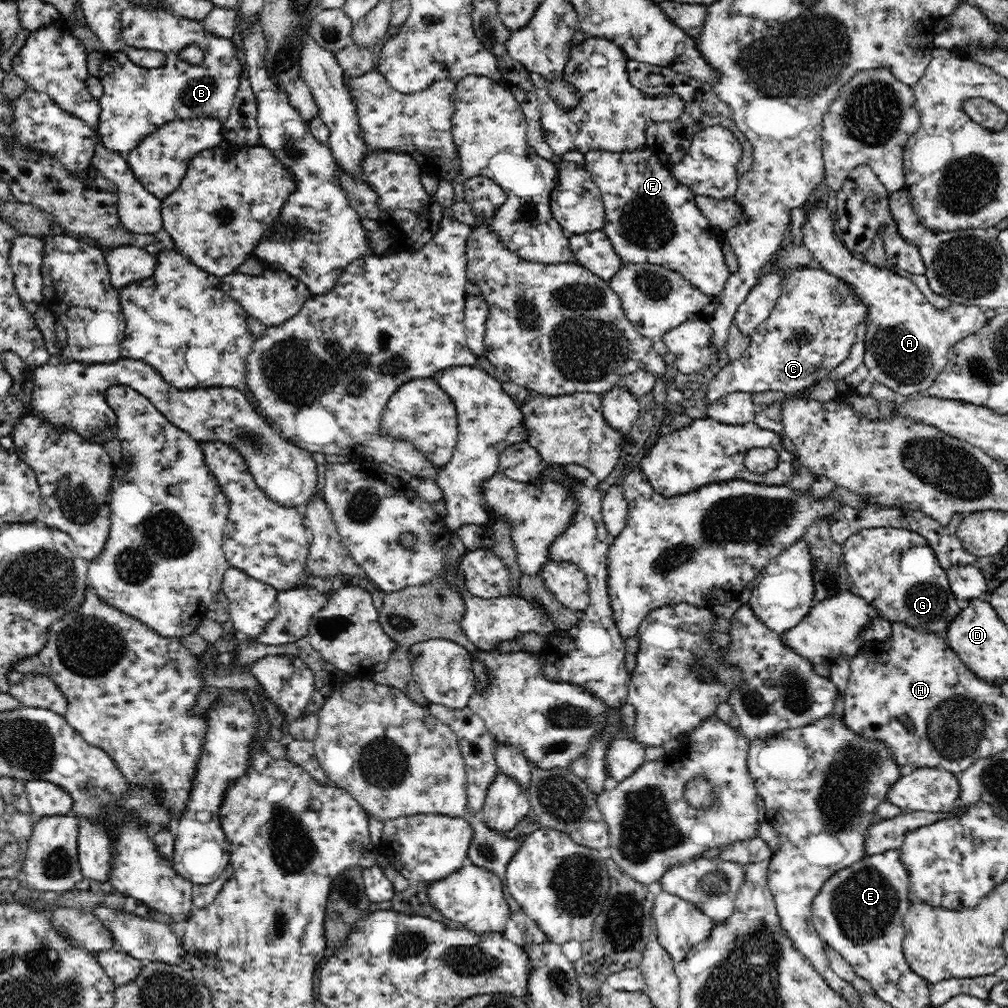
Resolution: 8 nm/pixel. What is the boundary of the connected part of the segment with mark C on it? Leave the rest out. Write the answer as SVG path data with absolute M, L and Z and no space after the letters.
M809 267L787 272L782 282L782 292L777 299L776 307L771 311L770 317L759 323L755 332L749 335L750 344L746 350L738 358L730 359L727 366L708 382L706 400L709 404L730 392L780 390L786 396L802 393L808 387L817 385L830 371L838 367L838 364L848 358L850 348L856 342L856 328L860 322L866 320L869 313L869 306L856 293L856 289L839 276L823 269L815 270Z

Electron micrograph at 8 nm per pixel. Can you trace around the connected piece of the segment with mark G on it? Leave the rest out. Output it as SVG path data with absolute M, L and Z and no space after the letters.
M871 527L870 529L861 530L850 536L850 538L847 538L841 544L841 548L843 549L844 564L850 577L850 591L856 596L864 598L867 604L869 604L871 608L874 608L874 610L888 622L900 621L902 624L910 625L910 628L914 630L922 629L922 632L926 632L926 634L935 634L935 636L947 638L948 628L950 624L958 618L958 614L961 612L962 603L957 600L956 595L951 590L948 574L946 574L945 569L941 567L941 563L937 561L937 555L935 554L933 547L929 546L928 539L914 531L899 529L898 527Z

